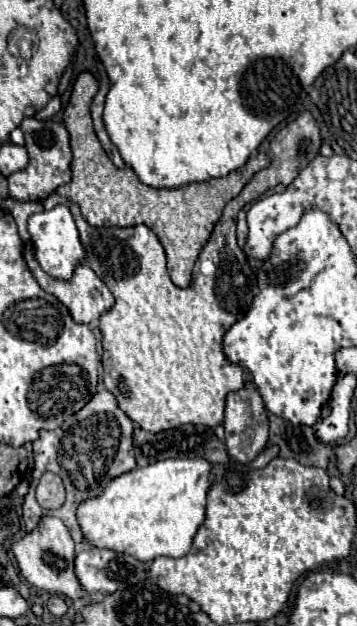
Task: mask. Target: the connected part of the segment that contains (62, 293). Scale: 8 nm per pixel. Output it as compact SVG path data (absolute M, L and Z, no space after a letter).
M30 248L26 250L24 258L26 258L26 264L28 264L28 268L32 270L34 278L38 280L38 284L40 284L44 290L48 290L48 294L56 296L56 298L68 308L68 312L72 314L72 320L74 320L74 322L88 324L88 322L92 322L92 320L98 320L102 314L106 314L106 312L114 306L114 296L110 294L110 290L106 288L106 284L94 274L94 270L92 270L90 266L86 266L86 264L78 266L76 272L74 272L74 276L72 276L72 280L70 280L70 282L64 282L64 280L56 280L56 278L52 278L52 276L48 276L46 272L42 272L42 268L38 266L38 262L36 262L36 258L34 258L34 252L32 252Z

